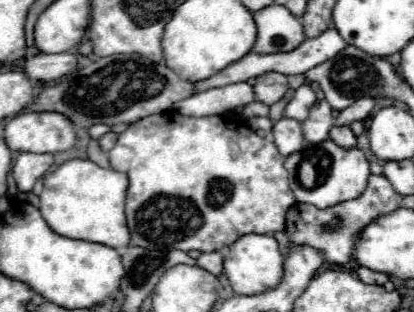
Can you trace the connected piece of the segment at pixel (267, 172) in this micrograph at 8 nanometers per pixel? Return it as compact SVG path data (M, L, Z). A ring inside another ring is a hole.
M174 110L162 112L162 114L154 114L154 116L146 116L146 118L138 120L138 122L134 122L134 124L130 124L128 130L124 130L118 136L116 146L108 152L108 156L110 156L112 168L114 170L120 170L120 172L126 172L128 178L130 178L128 196L126 196L126 220L128 220L132 244L134 246L148 248L148 250L182 250L182 252L198 250L198 252L216 252L216 250L222 250L222 248L230 246L240 236L250 234L250 232L254 232L254 234L270 234L270 232L284 230L286 212L288 212L288 208L292 204L296 204L294 194L290 190L290 178L288 178L286 168L284 168L284 156L278 152L276 144L272 140L260 138L244 122L230 120L230 118L224 118L224 116L192 118L192 116L182 116L182 114L174 112Z

